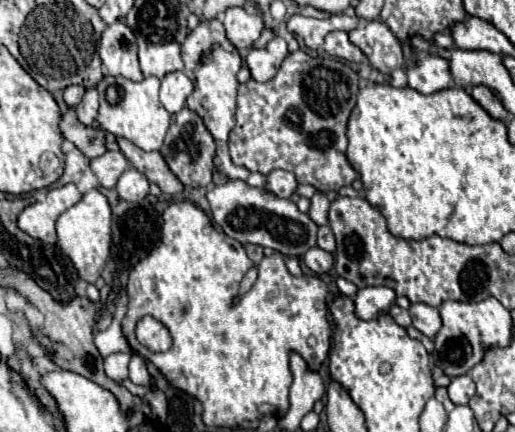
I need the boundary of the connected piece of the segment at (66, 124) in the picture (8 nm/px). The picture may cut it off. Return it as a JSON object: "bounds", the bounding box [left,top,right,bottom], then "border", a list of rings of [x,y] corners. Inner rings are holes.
{"bounds":[61,108,107,160],"border":[[[69,108],[61,116],[61,132],[65,140],[73,142],[77,150],[89,160],[107,152],[107,146],[105,146],[107,132],[103,128],[97,128],[97,132],[93,132],[91,126],[81,126],[81,122],[77,122],[77,114],[73,108]]]}

